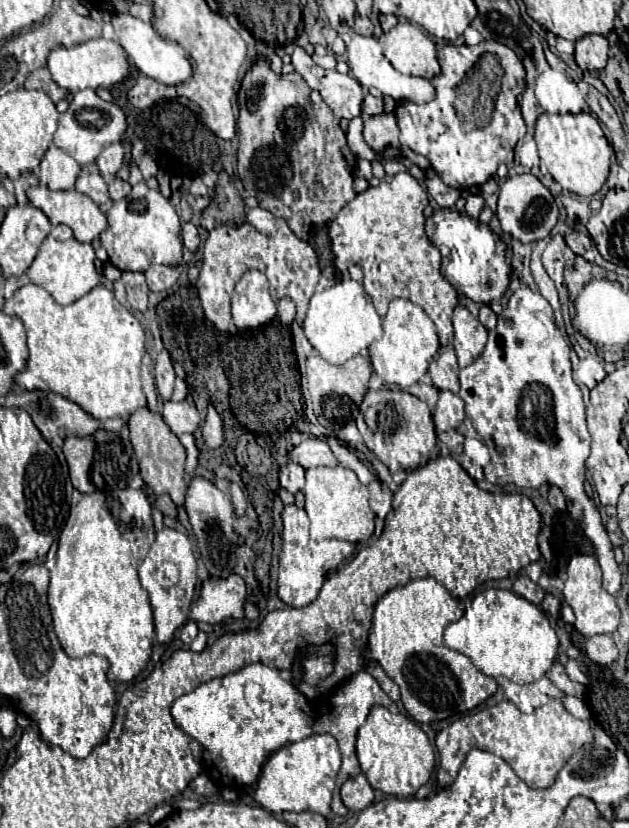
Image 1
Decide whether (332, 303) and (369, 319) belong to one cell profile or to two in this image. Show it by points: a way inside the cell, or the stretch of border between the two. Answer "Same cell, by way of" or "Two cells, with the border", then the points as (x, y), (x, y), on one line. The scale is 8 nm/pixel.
Same cell, by way of (351, 312)

